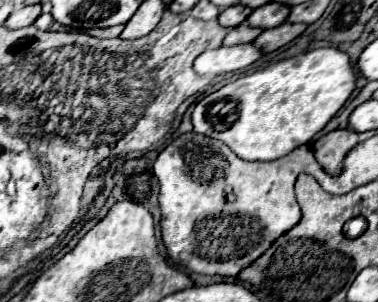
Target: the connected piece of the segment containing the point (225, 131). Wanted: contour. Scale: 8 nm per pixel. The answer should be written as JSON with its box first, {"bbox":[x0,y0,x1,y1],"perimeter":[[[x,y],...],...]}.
{"bbox":[194,48,356,162],"perimeter":[[[316,48],[242,76],[204,96],[194,112],[194,132],[222,140],[238,158],[252,162],[278,160],[296,146],[310,144],[356,88],[348,54],[338,48]]]}

